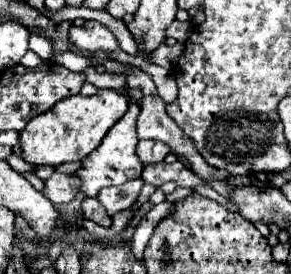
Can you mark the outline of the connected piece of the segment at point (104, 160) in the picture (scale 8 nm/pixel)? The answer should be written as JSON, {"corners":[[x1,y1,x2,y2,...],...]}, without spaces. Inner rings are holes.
{"corners":[[131,92,129,94,129,110,127,114,107,132,107,136,103,138,103,142,99,144,99,148,95,148,85,160,83,160,83,166,77,170,77,176,81,178,81,192,85,196,97,196,97,192,105,186,119,186,127,180,133,180,133,178,141,178,141,170,143,170,143,164,139,162,137,154,135,154,135,146,139,142,137,138,137,132,135,132,135,120,137,120,137,114,139,114,139,106,137,106,137,100,139,100,139,92]]}

